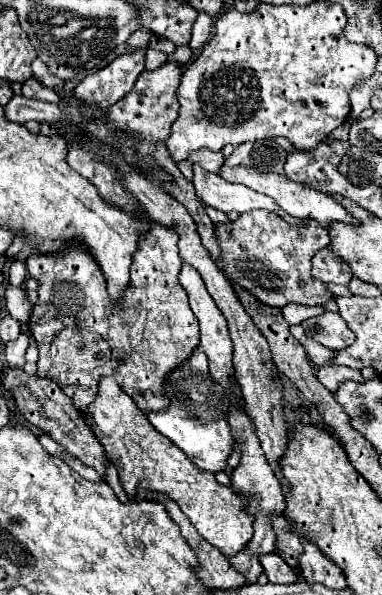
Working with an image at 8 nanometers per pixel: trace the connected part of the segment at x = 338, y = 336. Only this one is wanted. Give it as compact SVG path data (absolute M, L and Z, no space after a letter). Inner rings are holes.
M323 313L319 317L303 321L301 325L305 327L307 337L335 351L339 351L341 347L349 347L349 343L353 343L355 339L353 331L347 327L345 319L339 313Z

